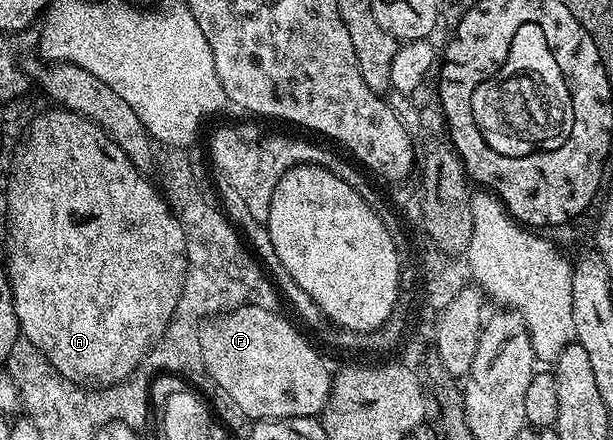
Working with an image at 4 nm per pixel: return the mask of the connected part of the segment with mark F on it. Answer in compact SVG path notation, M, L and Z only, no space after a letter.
M242 306L235 310L228 311L218 315L218 319L214 321L214 326L209 332L207 343L207 366L211 373L213 385L219 391L225 392L240 407L240 411L245 417L251 420L265 420L267 418L313 418L321 415L322 409L326 407L326 402L330 399L330 384L332 381L332 370L326 367L326 362L322 359L322 354L289 322L286 318L278 315L277 309L269 310L263 306Z

